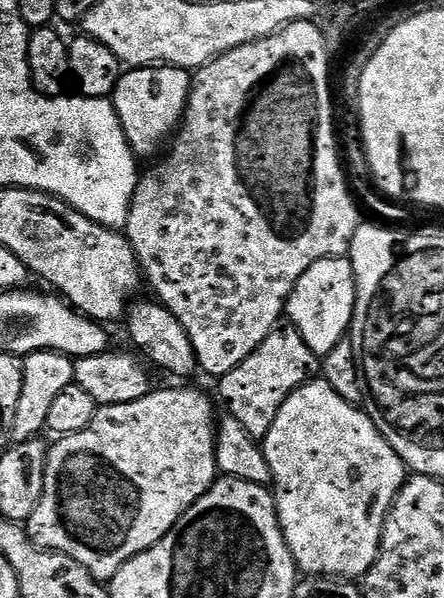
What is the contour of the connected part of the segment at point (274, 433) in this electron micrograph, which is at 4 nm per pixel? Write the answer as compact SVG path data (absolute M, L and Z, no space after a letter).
M312 380L298 386L281 404L273 428L261 440L269 460L279 527L296 567L307 576L359 580L373 568L379 555L383 525L409 471L381 436L366 410L337 393L328 382Z

